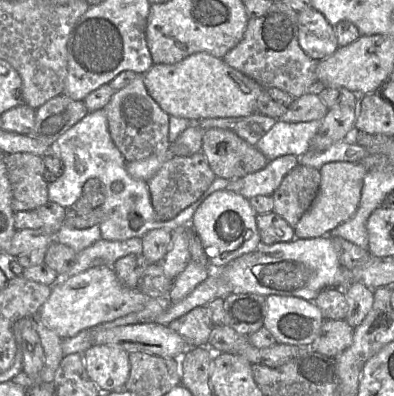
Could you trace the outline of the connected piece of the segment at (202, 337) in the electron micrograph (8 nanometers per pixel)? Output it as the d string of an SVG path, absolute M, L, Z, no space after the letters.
M206 306L195 307L175 319L169 328L177 332L192 347L209 347L209 338L214 327Z

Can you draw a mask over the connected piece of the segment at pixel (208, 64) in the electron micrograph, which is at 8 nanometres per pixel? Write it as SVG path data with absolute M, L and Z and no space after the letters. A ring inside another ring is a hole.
M195 53L175 64L153 65L144 75L144 84L153 100L170 116L189 119L191 122L205 118L232 118L256 113L256 101L263 91L256 81L228 66L223 59L208 53Z

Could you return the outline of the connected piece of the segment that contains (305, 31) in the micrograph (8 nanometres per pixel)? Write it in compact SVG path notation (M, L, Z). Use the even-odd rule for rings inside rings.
M314 8L298 13L298 43L307 56L317 61L339 48L334 27Z

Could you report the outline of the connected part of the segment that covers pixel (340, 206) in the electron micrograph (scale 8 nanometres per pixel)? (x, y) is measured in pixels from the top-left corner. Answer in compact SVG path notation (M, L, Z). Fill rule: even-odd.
M330 162L320 168L321 181L311 207L293 228L296 238L324 237L333 229L349 220L357 211L361 199L363 179L368 173L360 163Z

